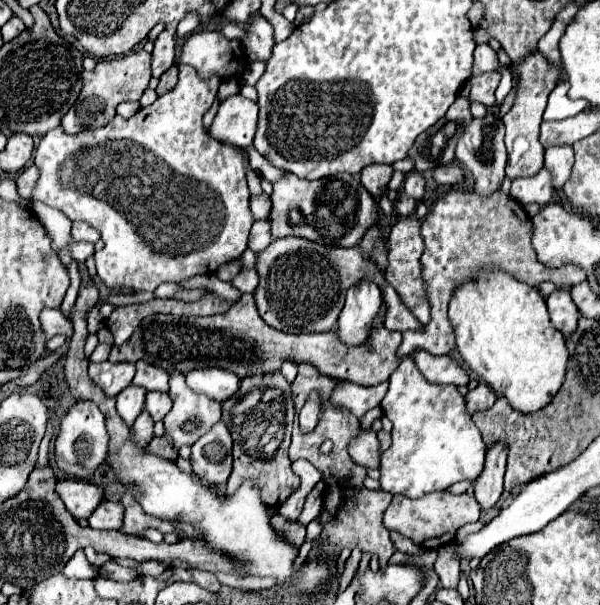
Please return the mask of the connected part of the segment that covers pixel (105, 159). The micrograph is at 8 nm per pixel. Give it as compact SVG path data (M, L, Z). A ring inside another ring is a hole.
M179 64L179 82L175 84L175 88L169 90L167 94L159 96L151 106L139 108L131 118L123 118L117 114L107 126L101 126L97 130L85 130L75 136L65 134L63 128L53 128L39 142L33 162L39 168L41 176L35 186L35 192L33 192L33 200L41 200L43 204L61 210L69 220L85 220L87 224L91 224L95 230L101 232L101 240L105 246L101 250L97 250L97 254L93 258L97 264L97 276L103 280L103 284L109 290L115 290L115 292L117 290L149 290L149 292L153 292L161 282L183 282L197 274L215 274L221 264L237 260L245 252L249 230L253 224L253 216L249 210L249 188L247 188L249 158L237 146L231 146L231 144L223 146L221 142L211 138L209 132L205 130L205 126L201 124L201 116L215 102L219 84L221 84L219 78L213 76L209 80L203 80L197 76L193 66Z

